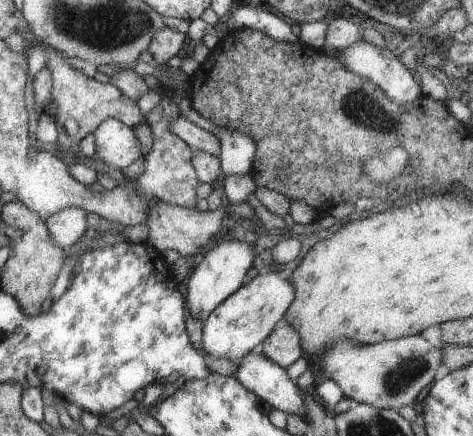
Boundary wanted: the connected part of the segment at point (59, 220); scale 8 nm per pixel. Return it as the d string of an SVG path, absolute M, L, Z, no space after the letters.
M69 207L45 219L51 239L64 250L72 247L84 234L89 224L87 212L76 207Z

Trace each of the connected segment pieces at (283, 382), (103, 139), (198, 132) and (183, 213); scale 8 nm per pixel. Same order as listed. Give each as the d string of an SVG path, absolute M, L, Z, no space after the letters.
M251 352L240 360L234 376L257 394L262 402L288 414L306 420L306 402L296 380L290 379L286 369L271 361L266 355L251 358Z
M106 119L93 132L96 156L100 161L122 170L142 155L133 128L116 119Z
M184 115L171 120L169 129L192 148L208 151L216 156L221 153L219 138L211 132L200 128L197 124L191 123Z
M151 201L149 203L149 215L145 224L150 228L149 237L144 242L150 243L158 251L167 248L176 250L180 254L182 261L187 261L188 257L200 258L205 250L208 250L210 239L229 220L226 216L224 205L217 207L213 211L200 211L199 209L187 209L171 205L162 201Z

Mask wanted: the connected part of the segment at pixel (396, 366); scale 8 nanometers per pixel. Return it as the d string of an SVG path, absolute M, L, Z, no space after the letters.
M420 334L380 341L372 345L362 345L356 341L341 339L320 356L322 370L338 383L345 397L354 398L359 403L368 403L379 409L395 411L406 405L413 406L420 390L432 384L436 370L442 364L442 357L442 348L433 346Z

